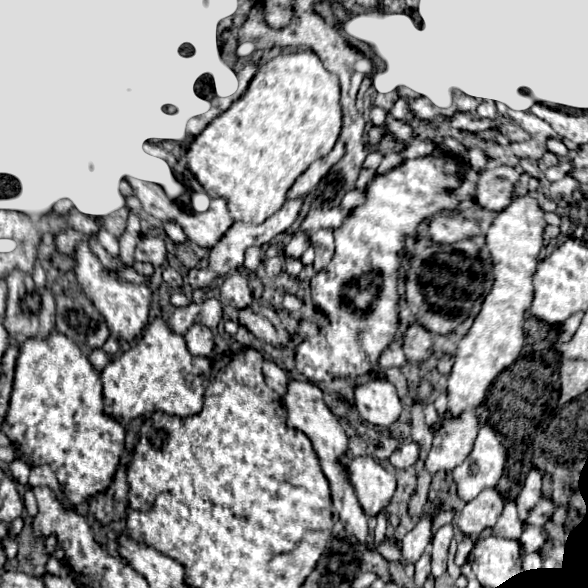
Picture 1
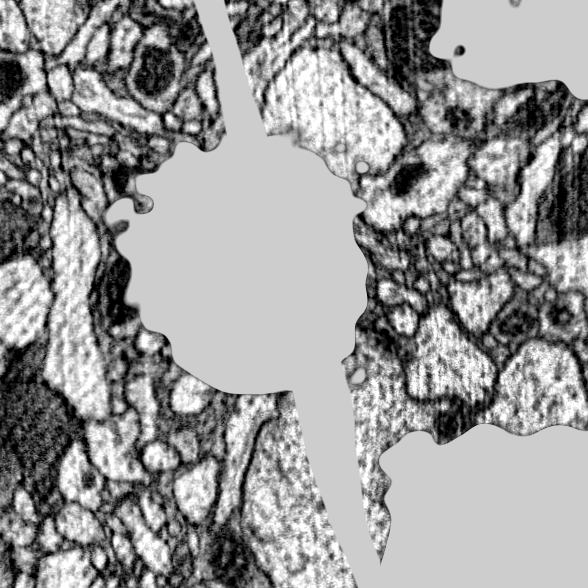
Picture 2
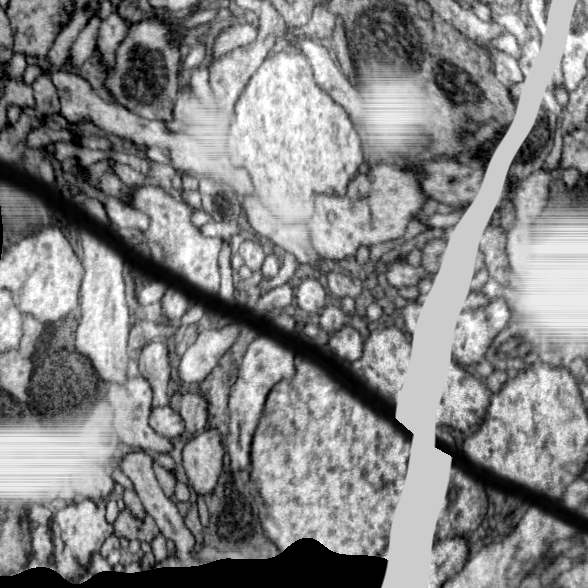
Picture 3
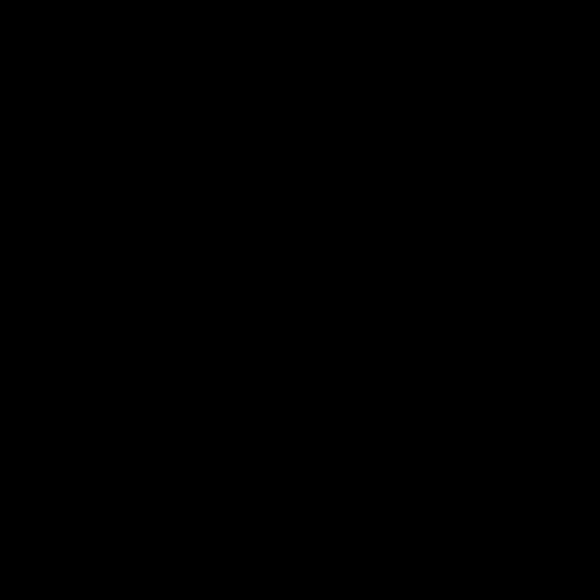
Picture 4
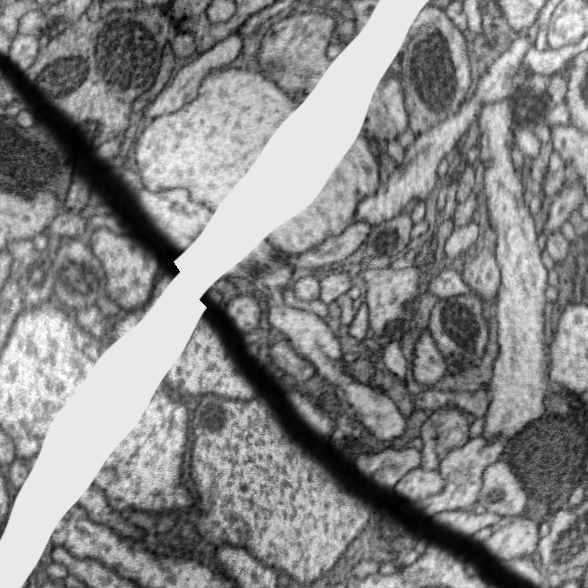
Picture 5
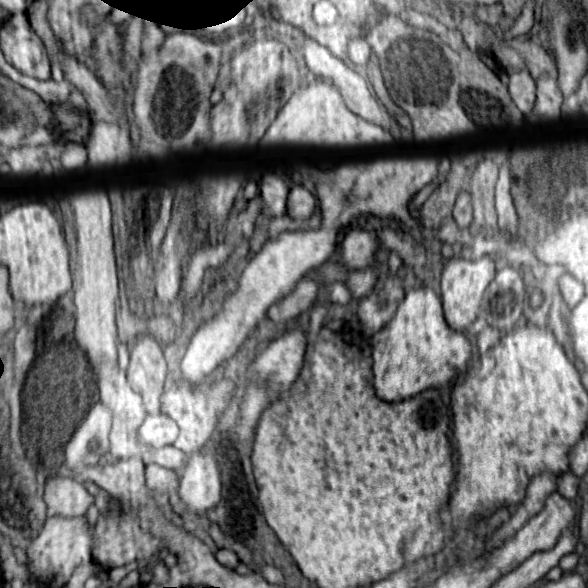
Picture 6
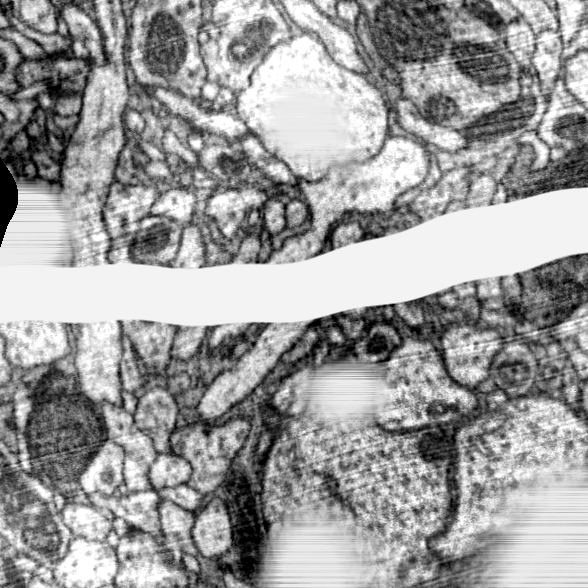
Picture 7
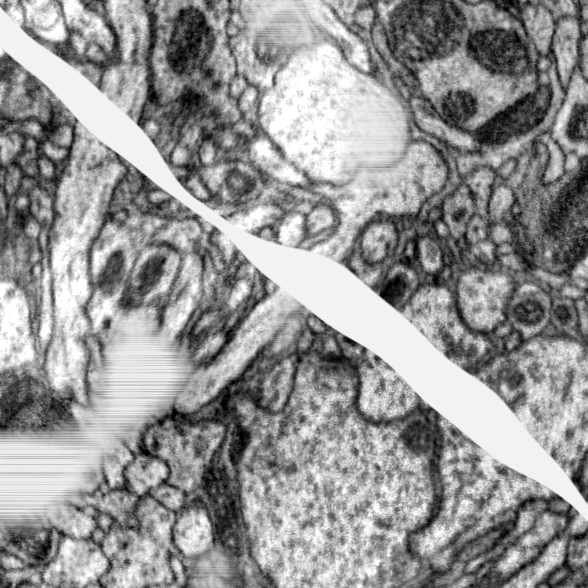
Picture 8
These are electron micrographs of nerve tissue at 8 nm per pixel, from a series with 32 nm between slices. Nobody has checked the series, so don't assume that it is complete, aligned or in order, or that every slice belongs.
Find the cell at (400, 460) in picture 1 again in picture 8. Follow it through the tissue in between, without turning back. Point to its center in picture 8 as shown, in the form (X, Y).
(149, 472)

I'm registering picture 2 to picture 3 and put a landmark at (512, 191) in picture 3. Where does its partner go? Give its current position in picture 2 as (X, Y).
(520, 161)

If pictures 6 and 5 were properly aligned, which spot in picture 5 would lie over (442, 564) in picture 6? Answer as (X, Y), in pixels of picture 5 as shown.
(206, 557)

